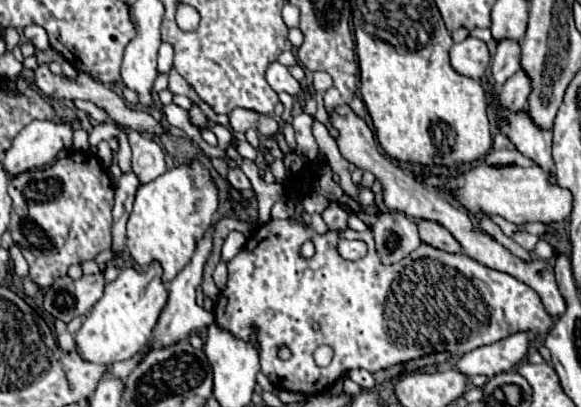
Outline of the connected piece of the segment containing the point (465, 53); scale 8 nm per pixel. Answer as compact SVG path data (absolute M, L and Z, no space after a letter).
M468 36L464 42L458 42L450 48L450 62L458 74L480 80L488 68L490 52L482 40Z

